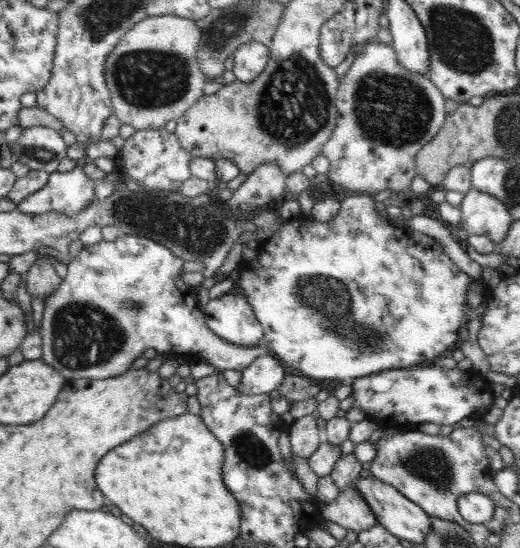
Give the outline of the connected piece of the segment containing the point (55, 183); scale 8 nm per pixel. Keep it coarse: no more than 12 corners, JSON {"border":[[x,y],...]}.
{"border":[[80,166],[49,173],[17,208],[76,215],[96,198]]}

